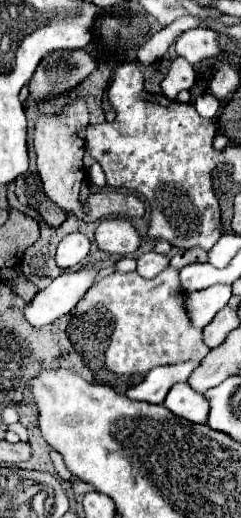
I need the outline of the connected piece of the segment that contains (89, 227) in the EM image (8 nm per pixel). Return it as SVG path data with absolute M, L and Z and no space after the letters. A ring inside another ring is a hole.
M70 214L66 218L64 224L60 224L58 228L50 228L46 224L40 224L40 240L36 244L32 244L22 258L22 270L26 274L26 278L36 284L38 288L46 288L54 278L58 278L62 274L62 270L56 266L54 262L54 254L56 254L56 246L58 242L70 234L70 232L84 232L90 240L92 240L92 252L90 252L90 264L96 264L100 260L104 260L106 256L96 248L94 244L94 230L100 224L100 220L96 222L82 222L78 216Z

